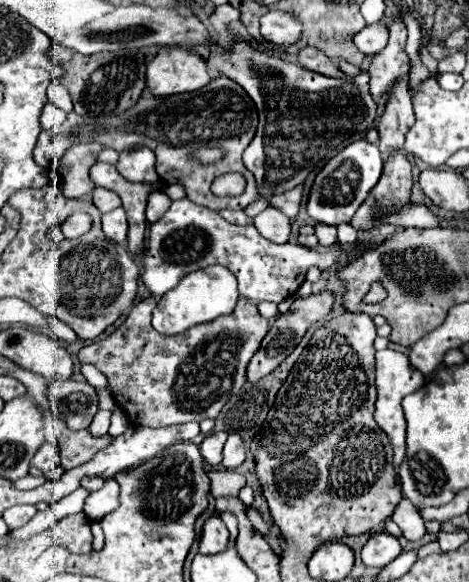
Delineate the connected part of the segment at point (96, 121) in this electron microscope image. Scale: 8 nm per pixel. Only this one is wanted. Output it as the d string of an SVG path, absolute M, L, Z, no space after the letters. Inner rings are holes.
M221 76L211 80L207 86L203 86L197 92L189 94L175 94L167 98L141 98L133 108L129 108L125 114L115 116L95 116L85 118L77 116L75 112L67 114L67 122L53 128L43 130L37 148L33 152L33 158L39 166L57 162L65 150L77 142L91 142L97 140L103 146L109 146L117 152L133 146L147 146L155 152L157 162L157 174L163 184L181 184L187 192L187 198L195 204L207 206L209 210L243 210L249 202L257 198L257 188L253 174L243 166L241 154L249 146L249 142L255 136L257 128L257 110L253 100L237 86L233 80ZM197 146L221 146L227 150L227 156L215 166L215 168L195 168L195 162L189 160L189 150ZM239 172L245 178L245 190L241 196L215 196L211 192L211 184L217 176Z

